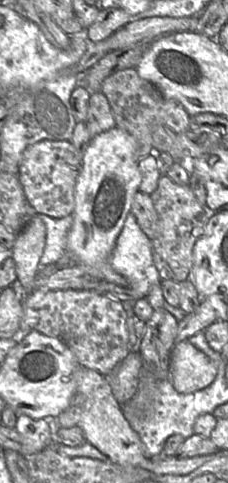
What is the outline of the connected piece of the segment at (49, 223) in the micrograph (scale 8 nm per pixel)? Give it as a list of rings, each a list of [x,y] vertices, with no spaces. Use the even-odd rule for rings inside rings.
[[[36,214],[32,218],[38,217],[45,226],[45,247],[40,258],[39,265],[44,267],[47,265],[66,266],[75,262],[68,263],[68,252],[66,240],[68,232],[73,223],[71,215],[63,218],[53,218],[44,214]]]

